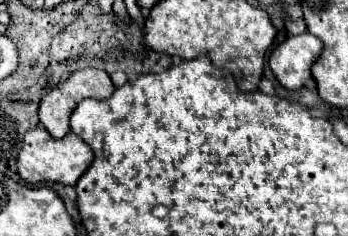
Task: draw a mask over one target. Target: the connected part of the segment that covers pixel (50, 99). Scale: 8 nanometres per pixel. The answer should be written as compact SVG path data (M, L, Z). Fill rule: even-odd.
M77 70L73 72L65 82L57 84L49 94L45 94L39 102L39 120L45 126L45 130L51 132L53 138L63 138L69 134L69 116L75 110L75 106L85 100L85 98L95 98L95 100L105 100L113 94L115 86L105 70Z

